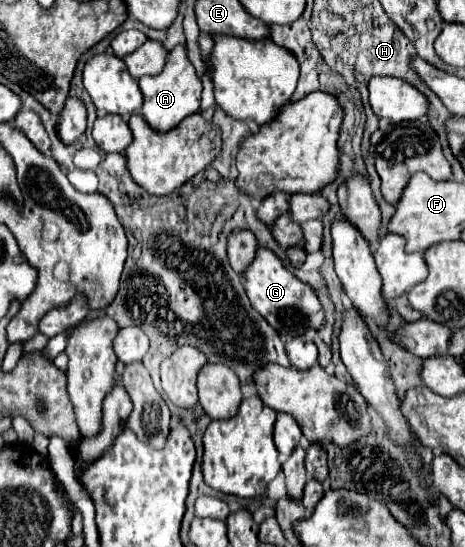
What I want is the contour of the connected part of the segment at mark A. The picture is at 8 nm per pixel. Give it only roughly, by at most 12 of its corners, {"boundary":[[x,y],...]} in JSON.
{"boundary":[[185,44],[141,76],[139,114],[157,132],[199,112],[203,86]]}

